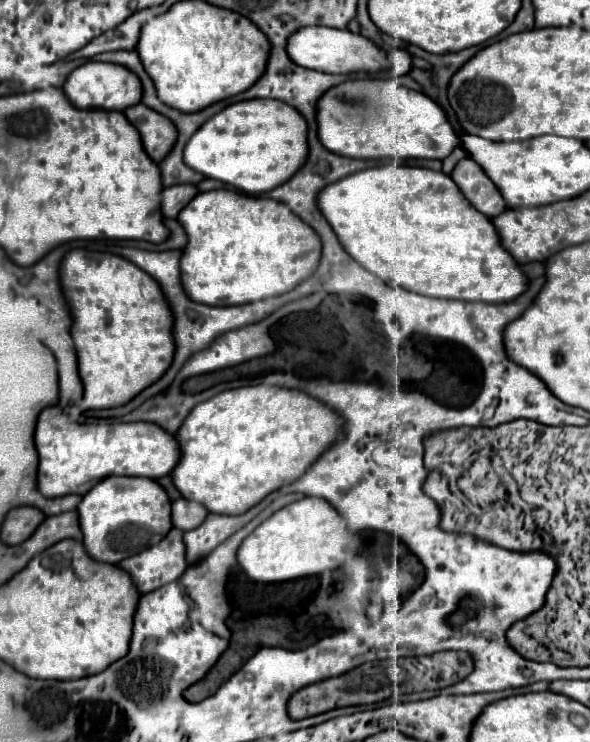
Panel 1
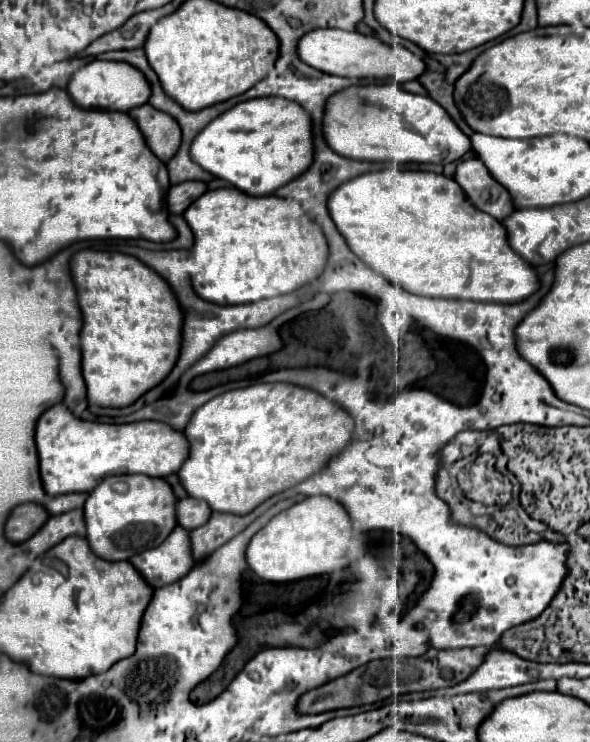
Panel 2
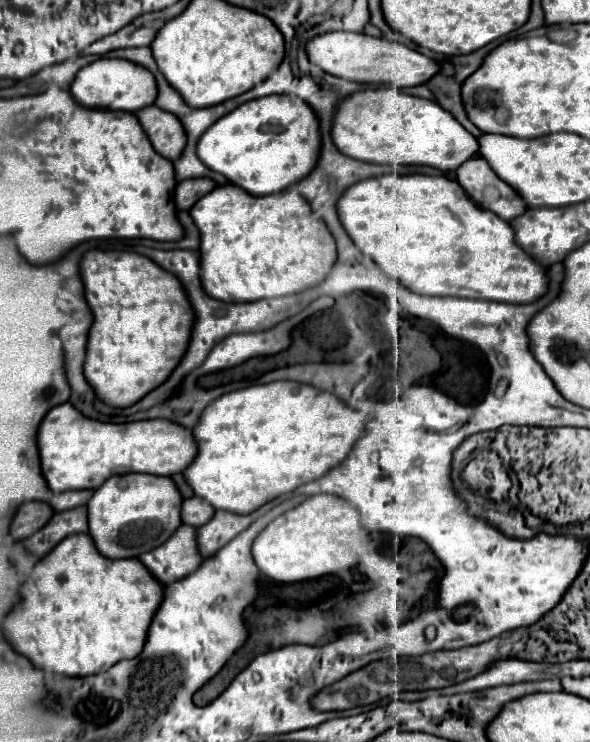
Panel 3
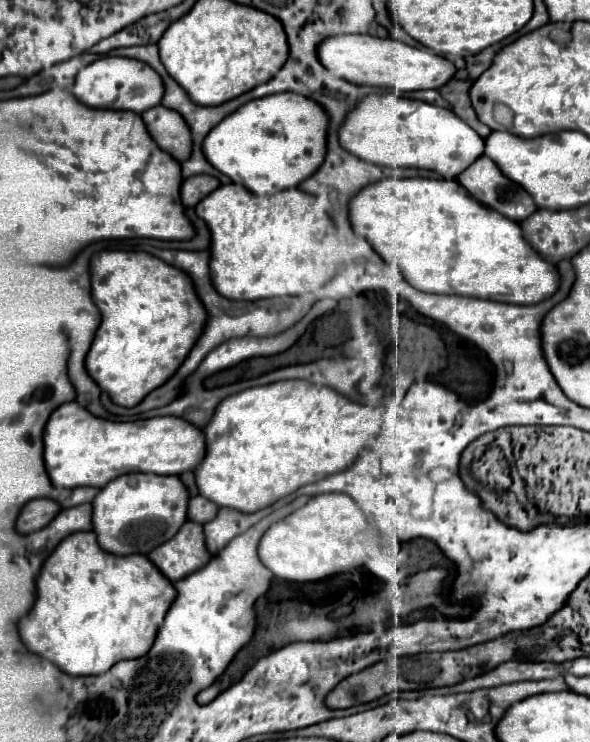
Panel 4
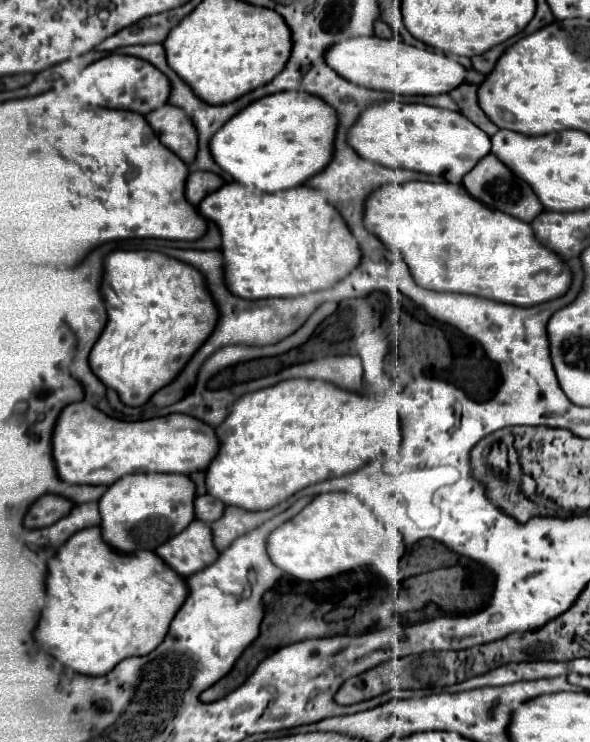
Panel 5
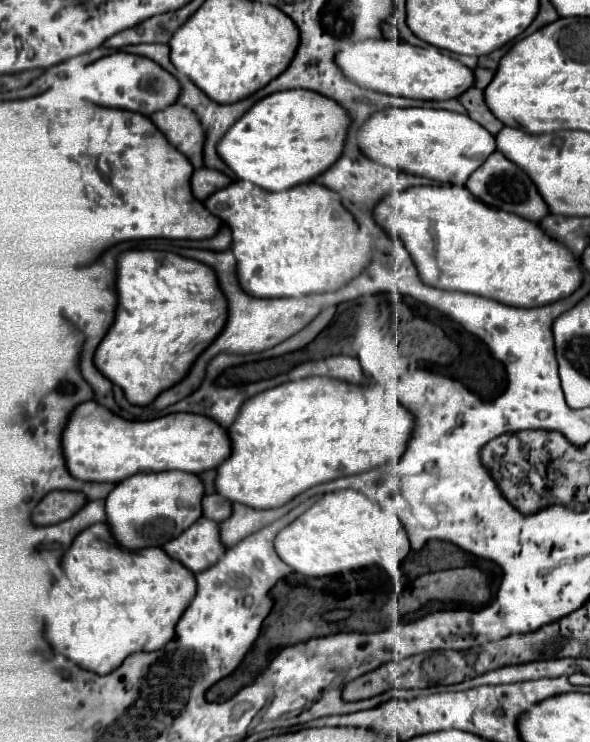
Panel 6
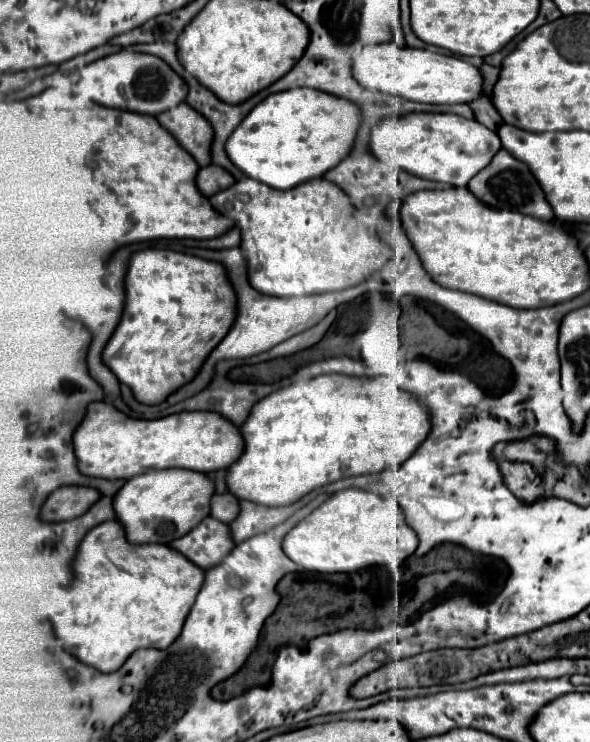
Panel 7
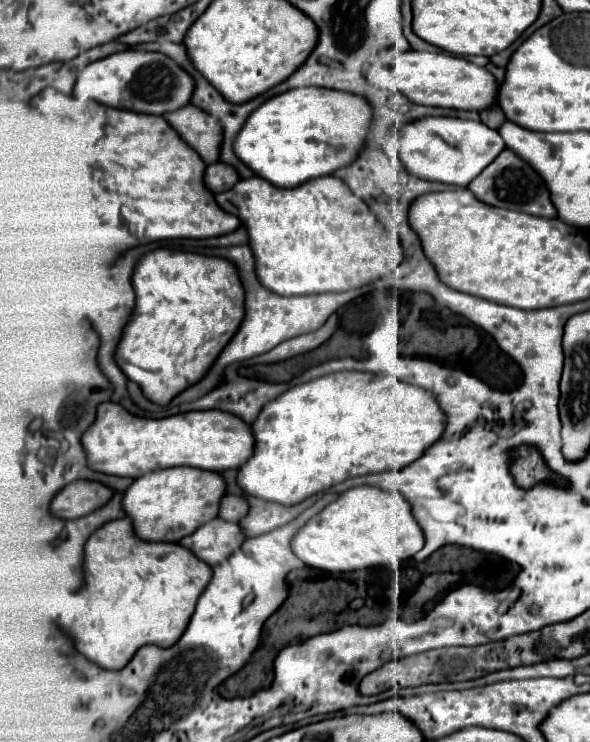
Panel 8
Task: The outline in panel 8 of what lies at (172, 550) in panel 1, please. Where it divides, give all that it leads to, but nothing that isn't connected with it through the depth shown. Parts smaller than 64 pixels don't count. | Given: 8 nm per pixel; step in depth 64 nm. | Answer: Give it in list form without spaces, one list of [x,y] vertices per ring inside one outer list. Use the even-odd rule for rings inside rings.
[[[214,518],[202,524],[194,534],[182,538],[178,544],[188,548],[208,566],[216,566],[224,562],[232,552],[236,552],[242,542],[244,536],[240,536],[240,526],[236,522],[224,522],[220,518]]]

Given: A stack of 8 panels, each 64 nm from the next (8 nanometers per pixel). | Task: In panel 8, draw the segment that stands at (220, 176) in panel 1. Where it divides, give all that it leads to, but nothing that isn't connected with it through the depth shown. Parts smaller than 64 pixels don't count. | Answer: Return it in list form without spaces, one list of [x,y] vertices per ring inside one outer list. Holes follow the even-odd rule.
[[[294,88],[266,100],[260,108],[256,108],[246,120],[246,124],[240,128],[232,148],[238,160],[244,162],[256,176],[268,180],[278,188],[294,188],[312,178],[332,174],[334,170],[348,164],[348,160],[352,160],[352,156],[360,152],[360,144],[364,144],[370,120],[372,110],[362,96],[352,96],[348,92],[332,92],[328,88]]]

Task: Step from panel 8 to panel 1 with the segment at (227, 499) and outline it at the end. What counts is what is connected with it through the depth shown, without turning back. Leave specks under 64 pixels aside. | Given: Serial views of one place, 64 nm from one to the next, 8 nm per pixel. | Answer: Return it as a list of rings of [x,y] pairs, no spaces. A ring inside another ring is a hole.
[[[180,498],[172,502],[172,526],[182,532],[200,526],[206,514],[208,514],[206,508],[200,508],[200,504],[192,504],[190,500]]]

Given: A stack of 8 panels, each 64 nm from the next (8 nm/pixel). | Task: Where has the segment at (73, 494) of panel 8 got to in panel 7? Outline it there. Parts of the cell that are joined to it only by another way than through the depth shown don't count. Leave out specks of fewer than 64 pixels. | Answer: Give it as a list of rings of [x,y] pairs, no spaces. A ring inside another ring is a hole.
[[[68,486],[54,490],[40,508],[40,520],[44,522],[62,522],[82,516],[88,510],[88,504],[94,504],[100,494],[92,488]]]

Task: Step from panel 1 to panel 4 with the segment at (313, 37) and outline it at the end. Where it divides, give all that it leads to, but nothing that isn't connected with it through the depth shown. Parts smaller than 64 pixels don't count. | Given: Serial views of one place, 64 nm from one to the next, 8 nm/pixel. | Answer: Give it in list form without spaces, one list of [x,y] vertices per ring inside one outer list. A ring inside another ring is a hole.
[[[342,34],[342,36],[324,38],[318,44],[316,54],[324,68],[328,68],[336,76],[352,84],[392,88],[398,92],[410,92],[422,88],[436,90],[444,82],[448,82],[456,72],[456,66],[440,56],[428,54],[424,50],[412,48],[392,38],[374,38],[370,34]]]

